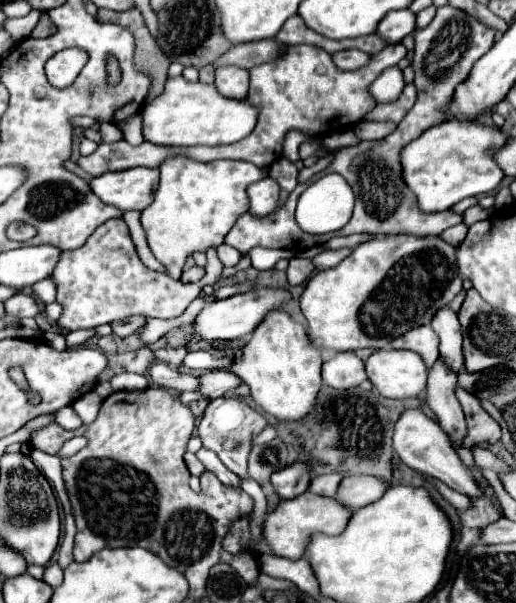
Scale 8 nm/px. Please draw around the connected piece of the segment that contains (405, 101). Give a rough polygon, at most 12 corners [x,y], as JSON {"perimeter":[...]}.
{"perimeter":[[406,85],[398,101],[374,107],[368,121],[400,123],[416,101],[416,89]]}

